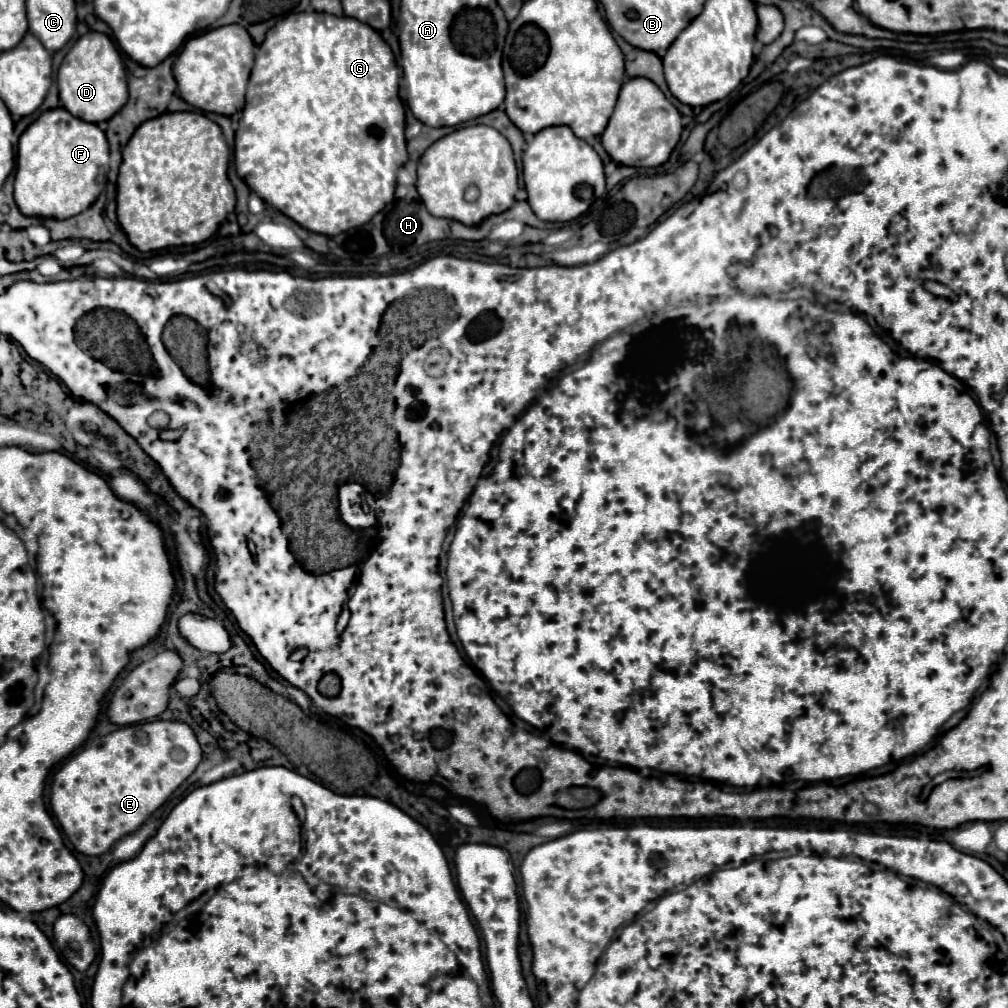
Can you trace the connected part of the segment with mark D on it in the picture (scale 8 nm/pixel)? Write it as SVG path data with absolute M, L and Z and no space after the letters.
M90 31L80 37L58 69L58 91L66 111L88 123L108 121L128 99L126 71L114 43L104 35Z

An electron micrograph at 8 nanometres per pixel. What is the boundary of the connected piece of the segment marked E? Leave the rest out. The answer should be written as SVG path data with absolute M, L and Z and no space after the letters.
M154 720L120 727L104 737L98 747L84 747L74 753L56 773L50 787L50 807L62 832L68 835L76 851L84 855L102 855L118 839L136 831L196 769L202 759L202 749L196 735L186 723Z

